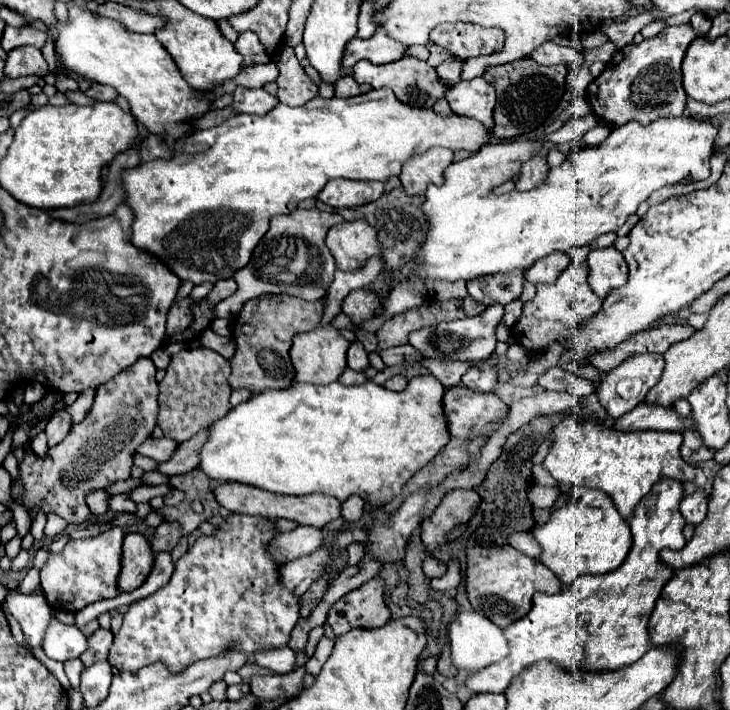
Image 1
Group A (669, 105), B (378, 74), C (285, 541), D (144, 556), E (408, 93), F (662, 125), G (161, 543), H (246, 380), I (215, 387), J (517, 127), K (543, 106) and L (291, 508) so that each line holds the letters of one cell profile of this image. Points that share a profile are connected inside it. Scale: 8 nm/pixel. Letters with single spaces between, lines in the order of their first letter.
A
B E
C
D
F
G
H
I
J K
L

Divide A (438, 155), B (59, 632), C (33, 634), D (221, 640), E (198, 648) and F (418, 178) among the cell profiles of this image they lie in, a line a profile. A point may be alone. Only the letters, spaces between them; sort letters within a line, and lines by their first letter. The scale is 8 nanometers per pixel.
A F
B
C
D E

